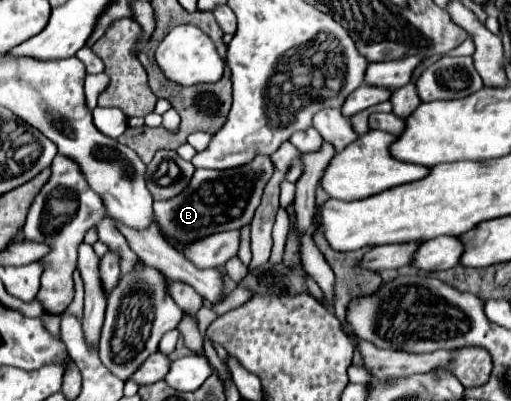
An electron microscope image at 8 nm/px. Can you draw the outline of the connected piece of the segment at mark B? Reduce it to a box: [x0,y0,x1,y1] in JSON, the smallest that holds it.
[154,156,274,248]

